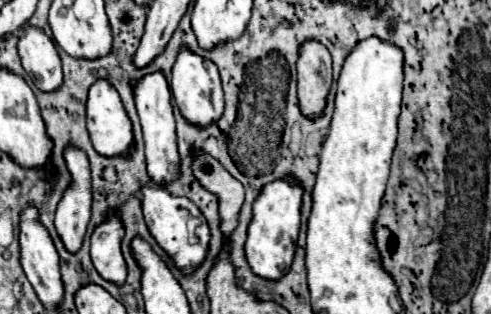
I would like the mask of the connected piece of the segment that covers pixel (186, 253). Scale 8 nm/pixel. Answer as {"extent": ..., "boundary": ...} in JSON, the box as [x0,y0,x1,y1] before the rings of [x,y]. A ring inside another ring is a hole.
{"extent":[142,187,210,273],"boundary":[[[142,187],[142,211],[144,211],[144,219],[146,225],[152,233],[152,237],[158,241],[158,245],[176,261],[176,265],[184,271],[184,273],[192,273],[206,257],[208,251],[208,241],[210,241],[210,231],[208,225],[200,213],[200,209],[186,197],[176,197],[172,193],[168,193],[164,187]],[[190,217],[200,217],[200,235],[198,235],[198,243],[190,243],[188,239],[188,219]]]}

